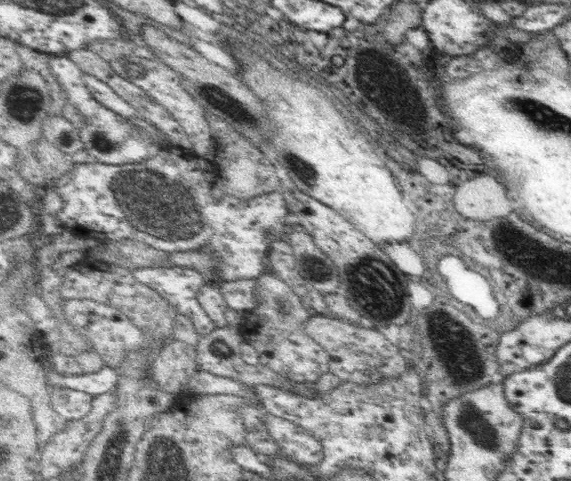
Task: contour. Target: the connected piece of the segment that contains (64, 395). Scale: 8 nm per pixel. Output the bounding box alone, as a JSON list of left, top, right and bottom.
[48,387,93,422]

